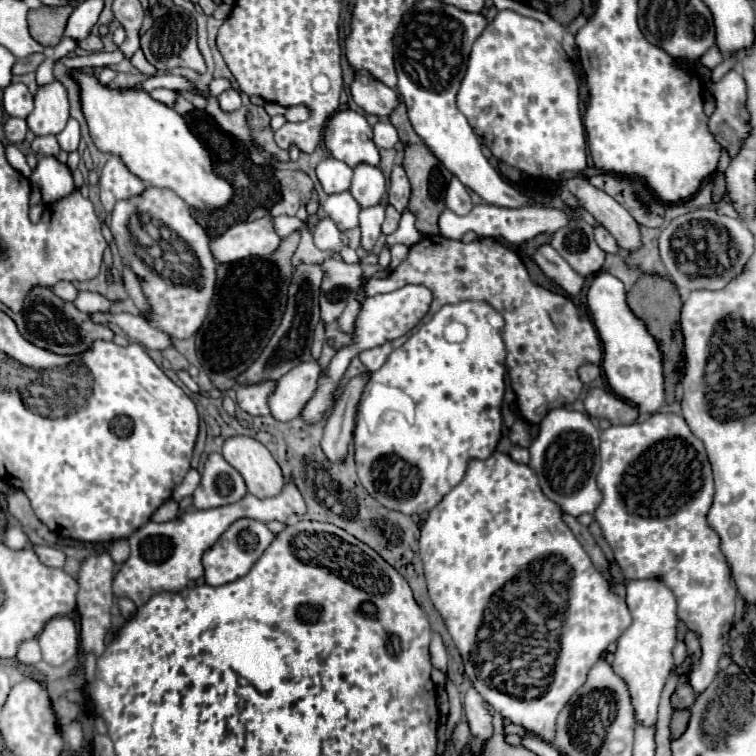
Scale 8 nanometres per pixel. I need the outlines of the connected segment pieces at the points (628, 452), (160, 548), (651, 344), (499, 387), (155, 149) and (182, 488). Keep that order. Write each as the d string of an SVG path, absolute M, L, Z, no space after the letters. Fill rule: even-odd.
M654 414L646 422L606 428L602 432L600 456L602 470L598 474L598 488L602 492L602 502L596 508L594 518L600 524L602 536L610 544L616 562L624 570L626 580L656 578L664 582L678 600L678 618L688 626L688 630L700 634L702 658L688 676L690 686L700 694L716 678L718 660L724 652L738 596L732 568L720 550L720 536L706 520L714 498L714 480L704 444L692 434L680 414Z
M290 480L284 484L282 492L272 498L256 498L246 494L236 504L218 506L210 510L192 510L182 512L174 520L168 522L146 522L142 528L138 528L134 534L128 536L130 542L130 558L120 566L116 578L114 578L114 594L128 596L136 602L136 606L142 606L152 594L158 592L178 592L186 588L190 580L196 580L204 576L202 566L202 554L208 552L216 540L226 532L226 528L240 520L240 518L254 518L260 522L288 522L292 516L302 516L306 512L304 498L296 484Z
M598 274L588 288L588 308L604 346L602 368L610 388L620 398L632 402L640 412L656 412L664 404L662 352L646 322L630 310L624 284L612 274Z
M460 302L460 304L448 304L442 306L426 324L420 326L420 330L416 334L412 334L400 348L396 348L388 360L384 362L384 366L376 372L372 372L366 390L362 392L362 400L358 404L358 418L356 418L356 430L354 430L354 448L356 448L356 472L358 478L364 486L364 490L384 508L390 510L398 510L402 514L422 514L432 510L458 482L462 482L468 460L470 458L480 458L486 460L490 454L494 454L500 438L502 438L502 398L504 398L504 374L506 374L506 366L504 366L504 356L506 356L506 348L502 342L502 330L504 322L502 316L488 304L482 302ZM450 322L458 322L466 328L466 338L462 342L448 342L446 340L446 326Z
M80 70L74 72L74 78L80 84L82 112L98 150L118 154L128 170L144 180L146 186L170 188L196 210L214 212L234 198L232 184L214 170L206 146L188 130L184 118L176 110L150 98L150 94L142 90L110 90L92 74Z
M188 470L188 474L184 476L184 480L172 490L172 498L176 502L180 502L184 496L190 496L198 488L198 478L200 478L200 474L196 470Z

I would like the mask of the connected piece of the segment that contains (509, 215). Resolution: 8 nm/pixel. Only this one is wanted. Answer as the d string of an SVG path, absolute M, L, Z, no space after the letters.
M476 204L472 208L472 212L468 216L456 216L454 212L450 212L448 208L442 212L440 216L440 234L446 238L454 238L460 240L468 230L474 230L478 236L490 236L490 238L498 238L502 236L504 240L512 242L512 244L522 244L528 242L530 238L548 232L554 234L556 230L564 228L568 224L568 218L562 210L554 210L554 208L532 208L532 206L524 206L524 208L504 208L504 206L494 206L494 204Z

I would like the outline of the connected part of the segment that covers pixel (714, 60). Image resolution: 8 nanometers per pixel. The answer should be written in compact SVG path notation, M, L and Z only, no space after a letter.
M714 46L714 48L710 48L698 62L694 62L694 64L704 64L704 66L708 66L710 70L712 68L716 68L720 62L722 62L722 58L724 58L724 54Z

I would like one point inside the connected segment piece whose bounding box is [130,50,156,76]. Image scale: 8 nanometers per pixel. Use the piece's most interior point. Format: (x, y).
(138, 60)

